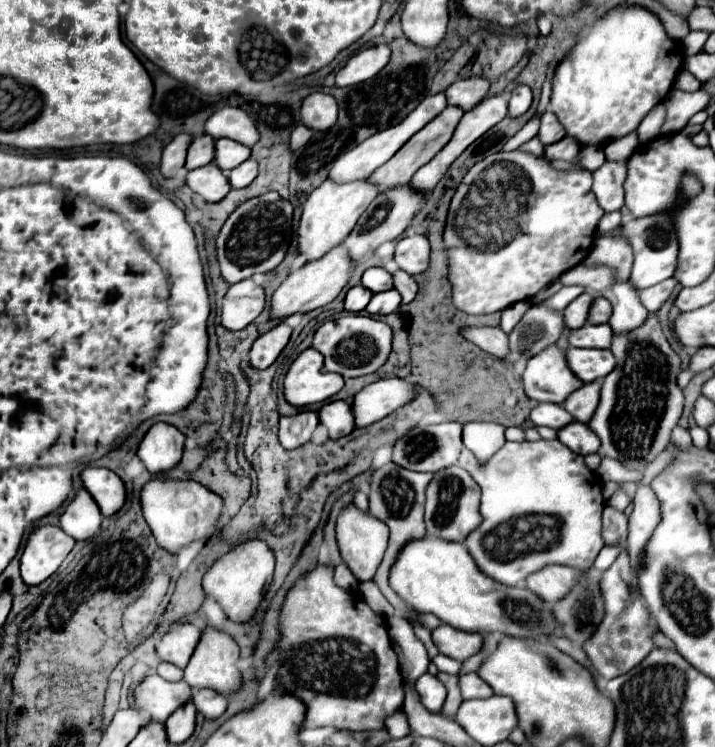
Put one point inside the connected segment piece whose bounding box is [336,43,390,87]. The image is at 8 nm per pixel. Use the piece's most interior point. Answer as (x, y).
(364, 65)

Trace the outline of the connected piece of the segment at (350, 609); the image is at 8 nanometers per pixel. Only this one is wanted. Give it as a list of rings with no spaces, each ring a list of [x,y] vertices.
[[[314,565],[310,571],[296,579],[284,597],[278,617],[280,639],[268,653],[266,663],[276,667],[278,687],[298,697],[306,705],[302,727],[334,727],[346,731],[384,729],[384,717],[400,711],[404,703],[398,655],[390,645],[386,619],[374,613],[362,597],[338,587],[332,577],[332,565]]]

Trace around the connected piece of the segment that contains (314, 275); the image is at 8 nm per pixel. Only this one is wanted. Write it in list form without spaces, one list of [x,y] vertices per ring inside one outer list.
[[[342,245],[334,247],[322,259],[302,265],[292,275],[288,275],[288,279],[274,291],[272,303],[270,303],[270,319],[286,319],[294,313],[308,313],[308,311],[328,305],[342,291],[342,287],[348,283],[348,279],[352,275],[350,267],[352,267],[352,261],[344,253]]]

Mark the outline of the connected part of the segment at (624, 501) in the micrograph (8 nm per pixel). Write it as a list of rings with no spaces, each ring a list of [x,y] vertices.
[[[618,489],[618,491],[608,499],[608,503],[610,503],[612,507],[616,507],[618,511],[624,511],[624,509],[630,505],[630,501],[632,501],[632,499],[626,495],[624,489]]]

